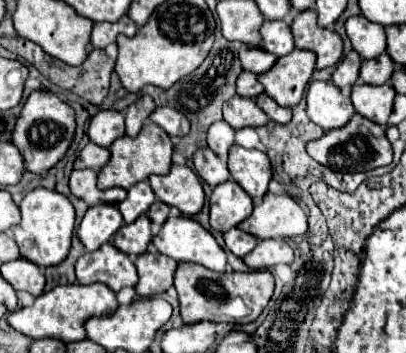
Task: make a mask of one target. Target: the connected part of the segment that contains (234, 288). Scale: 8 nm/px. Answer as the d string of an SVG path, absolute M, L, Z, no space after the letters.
M178 263L176 275L174 275L174 287L178 291L180 299L180 315L184 323L198 323L202 319L206 321L226 321L226 315L220 313L220 307L226 301L232 301L234 297L242 297L246 307L252 309L252 315L248 315L244 321L254 321L264 307L268 305L272 293L274 293L274 277L270 271L248 271L248 273L214 273L198 263Z

